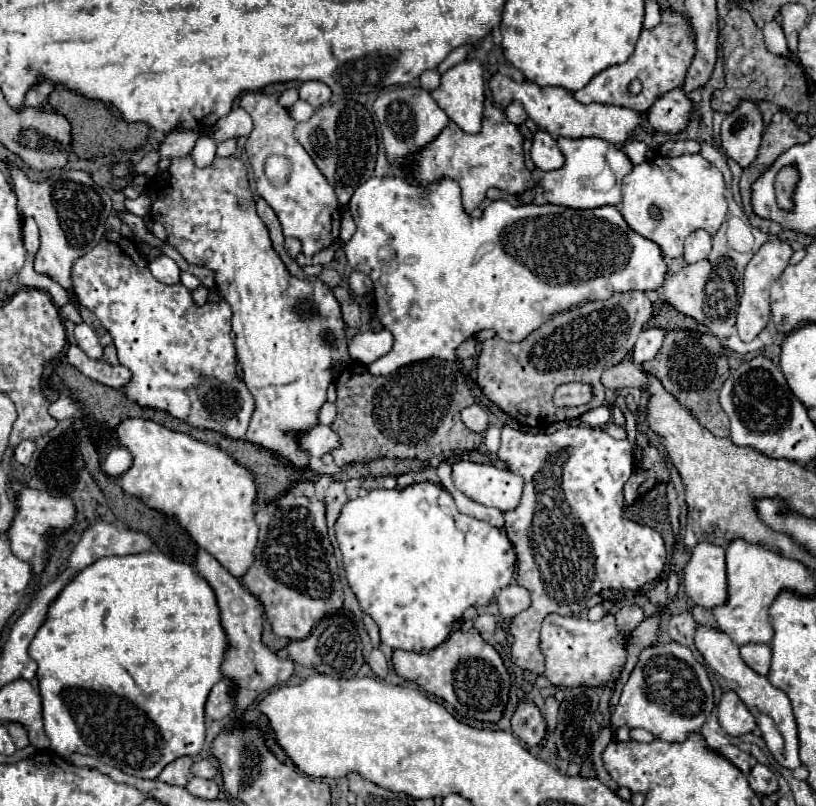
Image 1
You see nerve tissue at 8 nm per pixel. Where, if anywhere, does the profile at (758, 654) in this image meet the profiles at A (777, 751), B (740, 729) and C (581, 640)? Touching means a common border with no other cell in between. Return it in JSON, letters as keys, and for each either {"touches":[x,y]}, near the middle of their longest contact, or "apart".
{"A":{"touches":[748,665]},"B":"apart","C":"apart"}

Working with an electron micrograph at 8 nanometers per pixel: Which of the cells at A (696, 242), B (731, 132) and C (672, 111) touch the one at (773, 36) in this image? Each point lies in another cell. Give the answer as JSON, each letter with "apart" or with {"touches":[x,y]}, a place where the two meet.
{"A":"apart","B":"apart","C":"apart"}

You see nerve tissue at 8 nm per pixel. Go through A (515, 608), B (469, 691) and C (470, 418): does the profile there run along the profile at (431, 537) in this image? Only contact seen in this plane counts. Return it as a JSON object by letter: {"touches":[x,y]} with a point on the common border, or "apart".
{"A":{"touches":[502,589]},"B":{"touches":[425,650]},"C":"apart"}

